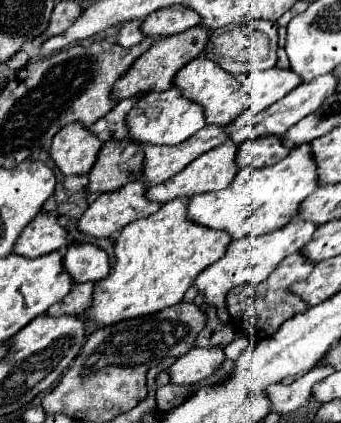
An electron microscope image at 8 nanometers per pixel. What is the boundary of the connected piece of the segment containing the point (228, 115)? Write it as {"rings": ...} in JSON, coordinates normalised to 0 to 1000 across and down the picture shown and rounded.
{"rings":[[[578,135],[513,177],[513,201],[543,220],[543,229],[595,248],[607,291],[666,296],[689,286],[689,277],[701,277],[730,248],[742,248],[748,262],[771,262],[795,253],[801,243],[830,234],[842,220],[853,220],[871,201],[883,201],[883,182],[859,173],[859,163],[818,163],[818,158],[795,158],[765,173],[677,177],[654,158],[642,158],[630,144]]]}

